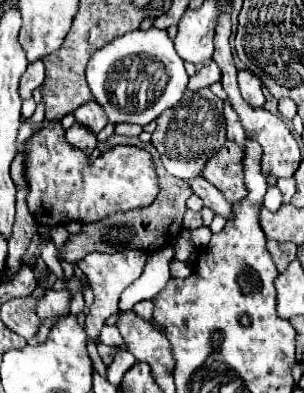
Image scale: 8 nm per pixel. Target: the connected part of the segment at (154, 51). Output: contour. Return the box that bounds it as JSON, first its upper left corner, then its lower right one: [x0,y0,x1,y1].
[86,27,188,127]

